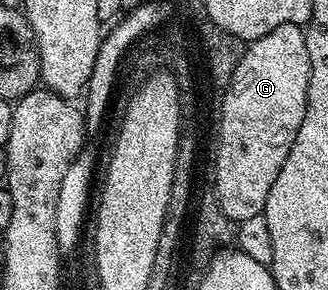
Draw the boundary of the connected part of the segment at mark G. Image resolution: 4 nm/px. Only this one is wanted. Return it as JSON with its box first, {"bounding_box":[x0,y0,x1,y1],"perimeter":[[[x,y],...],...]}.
{"bounding_box":[218,23,309,224],"perimeter":[[[297,23],[280,25],[272,29],[272,33],[264,33],[264,37],[253,40],[240,57],[240,65],[236,65],[236,73],[232,73],[232,81],[227,85],[222,98],[218,131],[218,151],[221,154],[219,190],[223,206],[226,207],[225,212],[235,224],[265,212],[272,181],[276,181],[280,165],[284,165],[284,157],[288,157],[292,141],[296,141],[296,133],[300,133],[300,121],[304,121],[309,80],[306,32]]]}

